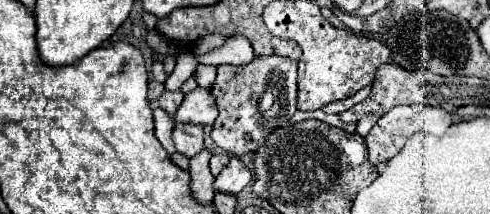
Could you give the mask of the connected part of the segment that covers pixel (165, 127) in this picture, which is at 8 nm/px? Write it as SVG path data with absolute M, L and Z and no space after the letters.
M156 102L152 104L152 112L154 112L154 124L156 124L156 138L160 140L160 144L168 150L168 154L172 156L176 152L174 140L172 140L172 128L174 128L174 120L160 108L156 106Z

